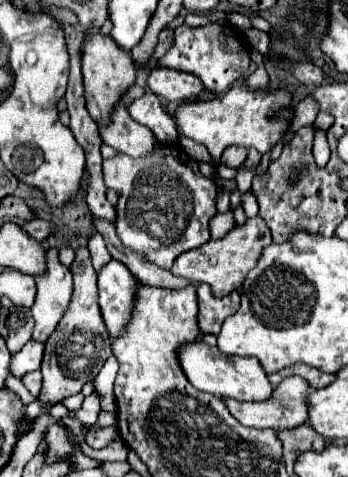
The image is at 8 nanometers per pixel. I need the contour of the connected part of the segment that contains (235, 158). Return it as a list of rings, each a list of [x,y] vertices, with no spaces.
[[[228,147],[224,153],[222,153],[222,163],[228,165],[228,167],[242,167],[244,161],[248,157],[248,149],[246,147]]]

